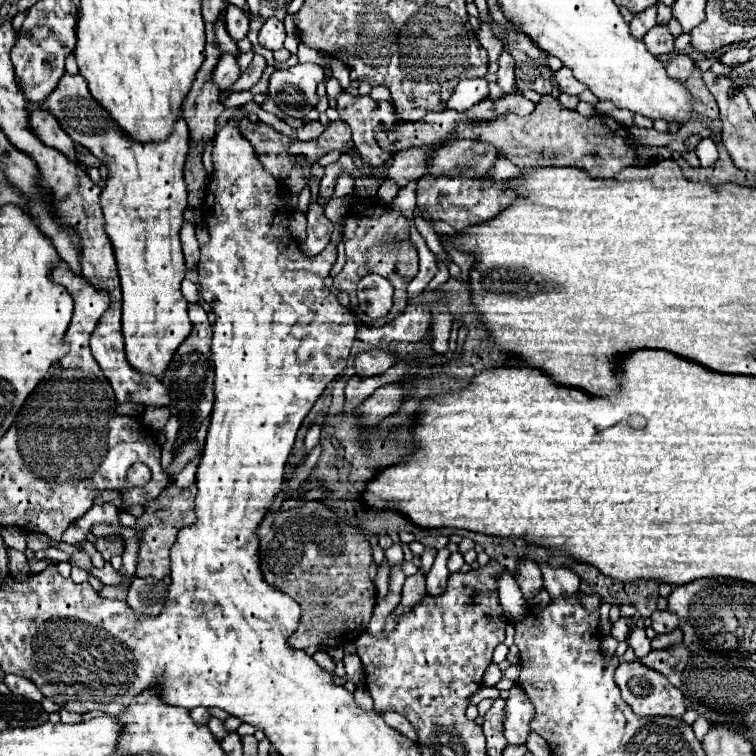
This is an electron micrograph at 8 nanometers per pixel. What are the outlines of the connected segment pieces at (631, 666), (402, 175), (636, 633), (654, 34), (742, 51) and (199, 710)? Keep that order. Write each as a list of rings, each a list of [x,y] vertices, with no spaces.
[[[638,658],[634,662],[620,662],[614,672],[616,684],[622,690],[624,702],[634,710],[638,716],[672,716],[682,718],[686,712],[684,694],[668,682],[668,678],[648,666],[644,666]]]
[[[408,148],[396,152],[396,156],[392,156],[392,162],[384,166],[382,180],[392,180],[400,188],[404,188],[408,182],[420,180],[424,176],[424,164],[420,164],[420,152],[424,152],[424,148]]]
[[[636,628],[636,630],[632,630],[632,634],[628,636],[628,644],[634,648],[634,654],[636,654],[638,658],[646,656],[646,654],[652,650],[650,640],[648,640],[644,628]]]
[[[656,24],[654,28],[650,28],[646,32],[646,36],[642,38],[646,48],[654,54],[654,56],[660,56],[660,54],[670,54],[674,52],[674,36],[670,34],[668,30],[668,24]]]
[[[742,46],[742,48],[734,48],[734,50],[728,50],[722,54],[720,62],[726,64],[726,66],[732,66],[732,64],[740,64],[740,62],[746,62],[750,58],[750,48]]]
[[[204,706],[192,708],[192,710],[190,710],[190,716],[192,716],[194,724],[198,724],[198,726],[206,726],[208,720],[210,720],[210,712],[208,712]]]

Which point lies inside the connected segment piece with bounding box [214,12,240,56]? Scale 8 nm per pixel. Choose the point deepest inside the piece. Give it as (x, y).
(227, 46)

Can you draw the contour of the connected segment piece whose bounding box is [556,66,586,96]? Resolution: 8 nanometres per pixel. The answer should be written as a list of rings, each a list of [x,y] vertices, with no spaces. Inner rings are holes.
[[[566,66],[560,68],[560,70],[556,72],[556,82],[558,82],[560,90],[566,92],[566,94],[574,94],[574,96],[578,96],[580,92],[586,90],[586,86],[584,86],[582,82],[578,82],[578,80],[572,76],[572,70],[566,68]]]

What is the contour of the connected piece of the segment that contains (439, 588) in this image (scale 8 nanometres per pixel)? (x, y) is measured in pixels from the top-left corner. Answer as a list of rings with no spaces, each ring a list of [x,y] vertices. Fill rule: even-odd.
[[[448,548],[438,550],[436,560],[434,560],[434,566],[426,574],[426,592],[430,596],[440,596],[446,590],[448,578],[450,578],[450,572],[448,572],[447,567],[448,556],[450,556],[450,550]]]

